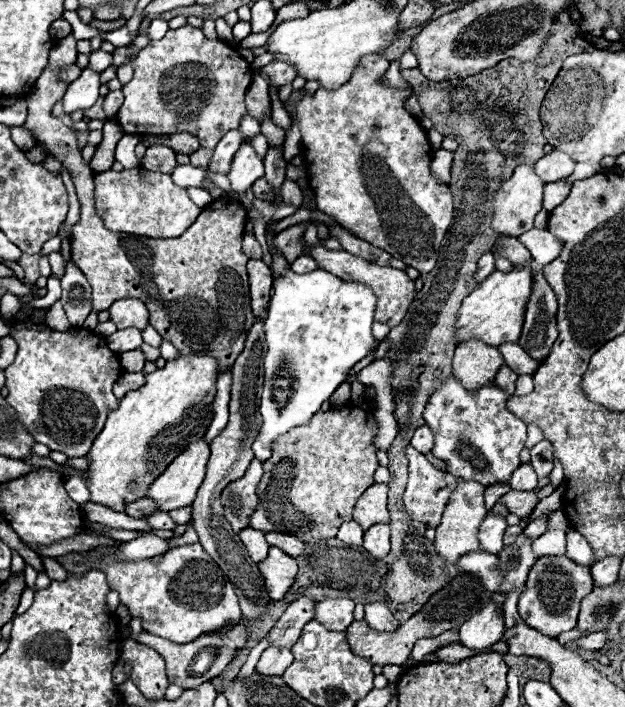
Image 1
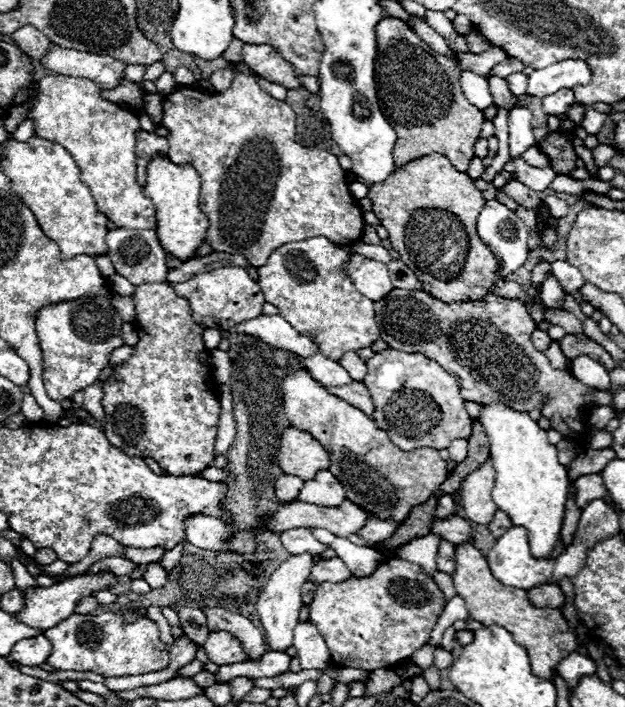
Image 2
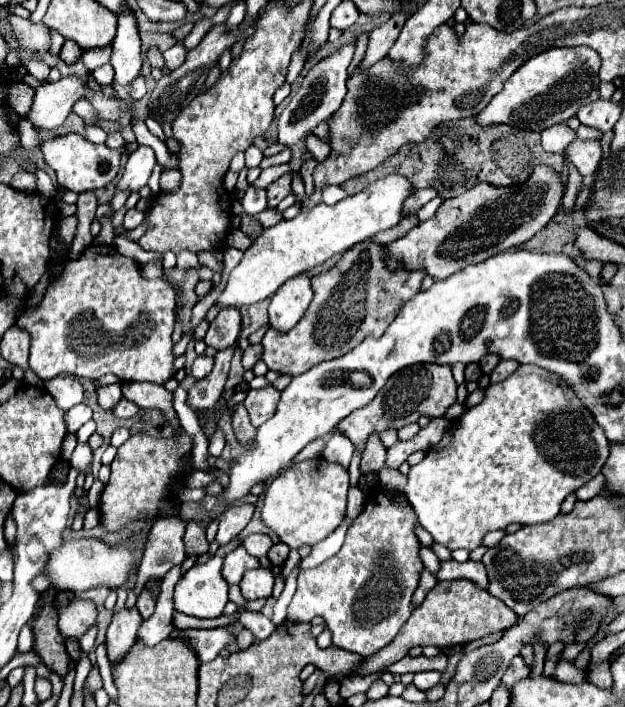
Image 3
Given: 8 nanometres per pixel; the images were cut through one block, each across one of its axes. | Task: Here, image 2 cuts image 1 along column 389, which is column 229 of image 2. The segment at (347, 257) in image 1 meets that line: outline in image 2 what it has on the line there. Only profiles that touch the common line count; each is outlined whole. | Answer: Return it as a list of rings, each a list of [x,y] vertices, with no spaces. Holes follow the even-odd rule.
[[[240,266],[216,268],[198,274],[186,282],[172,284],[172,288],[174,292],[180,292],[180,296],[188,296],[188,302],[192,304],[192,318],[196,320],[196,324],[204,324],[204,328],[216,328],[216,330],[260,316],[262,306],[266,302],[258,280],[252,280],[250,274]]]

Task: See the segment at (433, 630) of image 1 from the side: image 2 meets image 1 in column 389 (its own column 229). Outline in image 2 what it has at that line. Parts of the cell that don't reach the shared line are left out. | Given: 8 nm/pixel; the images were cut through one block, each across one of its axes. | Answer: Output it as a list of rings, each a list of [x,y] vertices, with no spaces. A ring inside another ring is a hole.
[[[212,632],[212,634],[208,634],[204,650],[206,650],[208,658],[218,666],[248,660],[248,654],[246,654],[246,650],[242,650],[240,640],[236,640],[230,632]]]

